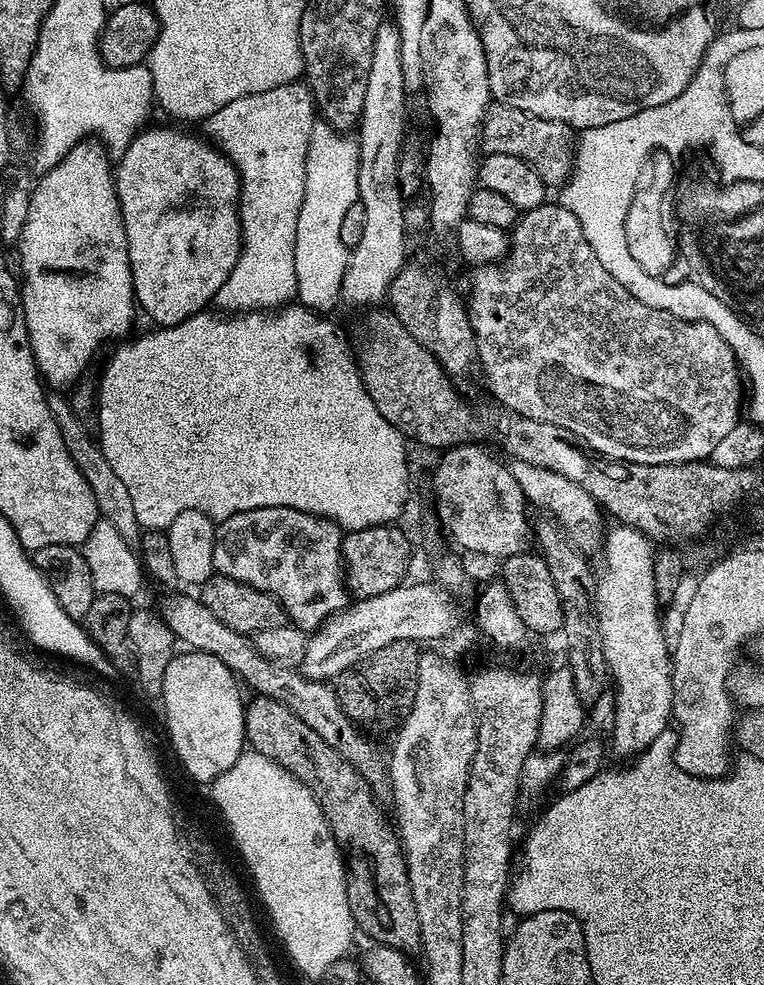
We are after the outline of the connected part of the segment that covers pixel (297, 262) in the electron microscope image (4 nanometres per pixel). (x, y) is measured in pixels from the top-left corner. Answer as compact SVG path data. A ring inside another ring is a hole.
M318 122L310 134L310 148L306 154L306 194L302 210L298 210L298 234L294 234L294 266L297 301L312 311L330 312L340 302L342 278L348 268L350 249L342 242L341 225L346 210L359 201L358 158L360 145L357 137L336 131L330 125Z

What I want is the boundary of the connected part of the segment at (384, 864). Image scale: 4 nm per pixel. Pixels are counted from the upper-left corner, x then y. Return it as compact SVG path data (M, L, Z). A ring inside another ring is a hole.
M253 695L251 699L244 709L247 743L251 751L278 762L316 795L344 857L348 873L346 894L357 929L365 932L372 942L397 948L399 952L411 953L412 948L419 949L418 910L410 890L404 845L389 817L388 820L384 817L381 801L376 799L366 778L362 778L362 774L358 774L358 770L354 770L354 766L350 766L330 742L322 742L322 738L318 738L318 734L294 714L294 710L286 710L286 706L274 702L274 698Z

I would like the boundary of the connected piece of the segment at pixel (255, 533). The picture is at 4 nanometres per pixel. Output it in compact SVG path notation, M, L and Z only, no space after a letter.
M262 506L258 510L246 510L219 521L214 542L214 566L219 575L234 578L246 586L254 586L254 590L270 594L280 602L285 617L294 627L311 634L350 603L344 578L344 561L340 558L341 539L340 527L324 516L306 514L286 506Z

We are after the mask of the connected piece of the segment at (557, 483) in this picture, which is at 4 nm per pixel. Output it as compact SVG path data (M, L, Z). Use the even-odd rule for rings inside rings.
M513 459L510 467L525 501L533 509L541 508L544 511L542 513L558 523L576 548L587 550L586 548L601 547L606 535L606 524L600 521L602 509L594 498L590 498L590 494L586 494L586 490L582 490L582 486L578 486L578 482L570 482L570 478L562 478L562 474L554 474L554 470L546 470L542 466L534 466L522 460Z

